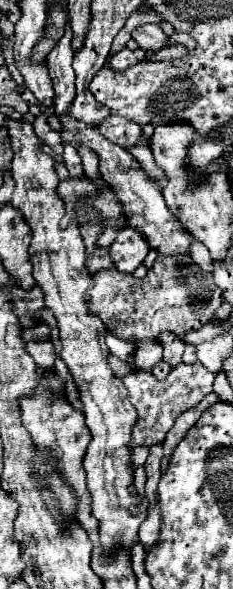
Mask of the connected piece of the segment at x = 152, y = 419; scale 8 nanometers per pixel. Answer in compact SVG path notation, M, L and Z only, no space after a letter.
M200 362L194 364L178 364L172 368L168 378L158 380L150 372L130 372L128 376L122 378L124 386L128 388L130 402L138 410L138 424L132 430L132 440L130 448L136 446L154 446L164 440L166 432L172 428L174 420L184 412L200 404L200 400L212 392L212 382L214 382L212 372L208 372Z

